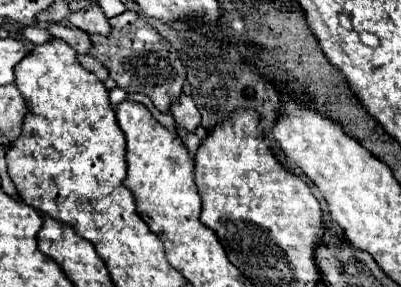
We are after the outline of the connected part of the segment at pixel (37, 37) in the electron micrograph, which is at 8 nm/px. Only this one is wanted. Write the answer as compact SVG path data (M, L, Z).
M31 26L31 28L23 28L21 32L21 38L33 42L33 44L43 44L43 42L51 42L51 34L45 30L45 28L39 28L39 26Z

